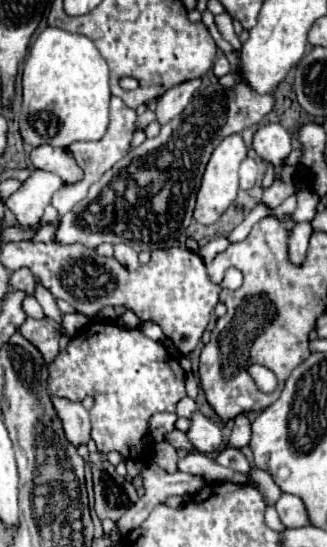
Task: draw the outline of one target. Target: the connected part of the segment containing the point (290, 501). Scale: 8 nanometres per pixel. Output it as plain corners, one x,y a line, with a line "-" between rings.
282,494
278,500
276,500
276,512
282,520
282,524
286,528
300,528
300,526
308,526
310,522
306,520
306,510
304,510
304,504
302,500
298,500
298,496
292,496
292,494

